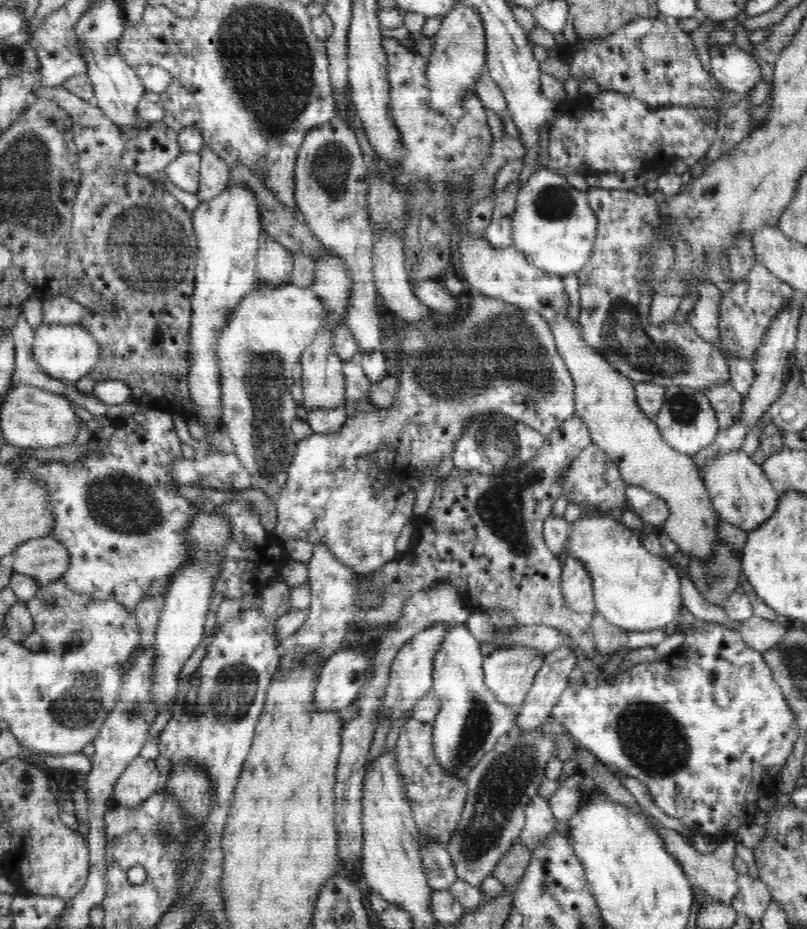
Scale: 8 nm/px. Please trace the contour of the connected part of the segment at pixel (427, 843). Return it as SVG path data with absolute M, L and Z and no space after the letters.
M423 838L421 844L422 865L432 890L446 890L458 879L446 844Z

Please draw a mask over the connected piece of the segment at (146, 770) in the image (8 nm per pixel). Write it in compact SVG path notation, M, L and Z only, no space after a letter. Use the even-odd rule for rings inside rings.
M138 755L114 784L112 799L120 807L136 807L160 790L160 782L155 759Z

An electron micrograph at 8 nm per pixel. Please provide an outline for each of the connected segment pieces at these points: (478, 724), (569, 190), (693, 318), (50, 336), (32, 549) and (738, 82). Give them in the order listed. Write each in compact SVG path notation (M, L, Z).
M466 622L452 624L434 656L432 689L441 702L440 712L432 722L434 759L444 772L464 779L464 783L474 765L496 746L497 740L516 727L518 716L518 706L508 707L498 701L484 684L484 658L481 644Z
M543 167L518 191L512 224L513 246L536 268L562 277L578 272L590 258L596 233L597 218L589 205L587 191L574 188L558 171Z
M702 283L696 286L699 298L688 316L688 323L696 329L702 339L719 347L718 320L721 291L713 283Z
M42 322L38 328L33 329L32 352L42 372L48 376L75 384L82 376L87 376L98 362L101 348L81 324L46 324Z
M52 536L30 540L12 554L13 572L34 579L39 588L57 582L70 564L70 553Z
M734 43L712 46L710 66L714 79L739 96L749 93L761 80L761 70L753 56Z

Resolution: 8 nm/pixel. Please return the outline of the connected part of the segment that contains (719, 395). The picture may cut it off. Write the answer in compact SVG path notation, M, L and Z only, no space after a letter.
M731 382L711 385L703 390L715 410L720 428L730 428L742 416L743 396L736 392Z

